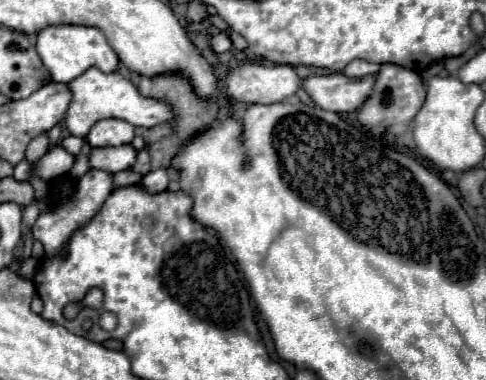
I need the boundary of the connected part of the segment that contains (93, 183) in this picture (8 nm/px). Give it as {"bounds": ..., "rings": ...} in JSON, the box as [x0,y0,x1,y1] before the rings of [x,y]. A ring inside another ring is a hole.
{"bounds":[32,169,114,257],"rings":[[[90,169],[90,171],[86,171],[86,175],[78,181],[76,193],[74,193],[74,197],[72,197],[68,203],[52,209],[52,211],[48,211],[48,213],[40,213],[40,217],[36,219],[36,223],[34,223],[34,227],[32,227],[32,237],[44,245],[46,257],[64,255],[62,249],[64,249],[66,241],[70,239],[70,235],[72,235],[78,227],[82,227],[84,223],[88,223],[88,221],[94,217],[94,213],[102,207],[102,203],[104,203],[106,197],[112,193],[112,189],[114,189],[112,173],[102,171],[102,169]]]}

